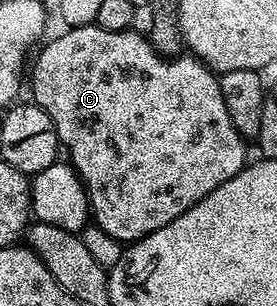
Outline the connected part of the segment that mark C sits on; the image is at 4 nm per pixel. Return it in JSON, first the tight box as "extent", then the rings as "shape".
{"extent":[31,23,247,243],"shape":[[[94,23],[66,28],[63,32],[65,33],[59,34],[54,41],[46,40],[40,46],[42,49],[41,54],[37,57],[37,62],[34,65],[32,62],[33,97],[31,97],[31,101],[43,111],[47,111],[57,132],[60,148],[64,152],[65,149],[69,152],[68,160],[77,170],[78,177],[81,178],[85,190],[89,193],[92,220],[107,235],[111,235],[112,239],[122,243],[132,243],[151,235],[151,231],[159,231],[159,227],[167,227],[167,223],[171,223],[171,219],[179,219],[179,215],[183,215],[183,211],[195,207],[195,203],[199,203],[204,197],[211,195],[211,191],[215,191],[215,187],[227,183],[227,179],[239,175],[239,171],[245,168],[247,164],[246,138],[242,137],[240,131],[235,127],[235,123],[231,123],[231,115],[227,115],[227,103],[223,103],[223,91],[218,74],[202,63],[200,59],[192,55],[163,57],[153,48],[144,32],[137,33],[138,31],[133,29],[103,31],[103,27]]]}

